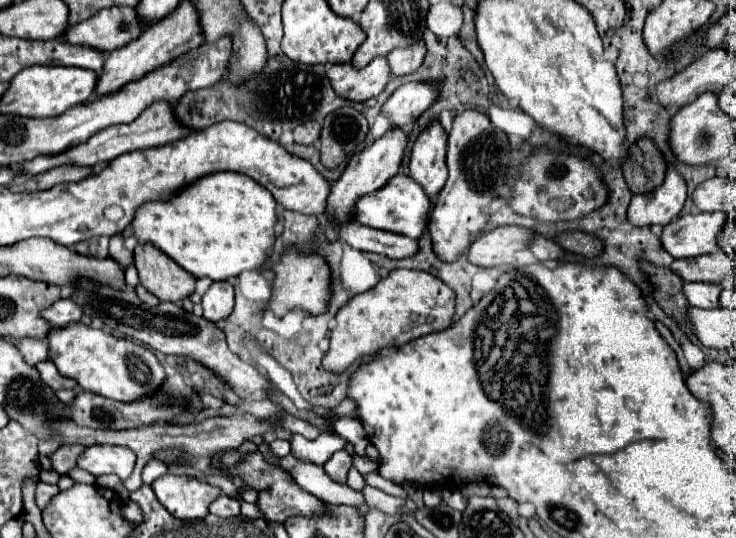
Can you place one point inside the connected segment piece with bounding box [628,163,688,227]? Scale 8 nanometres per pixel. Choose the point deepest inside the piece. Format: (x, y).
(659, 207)

